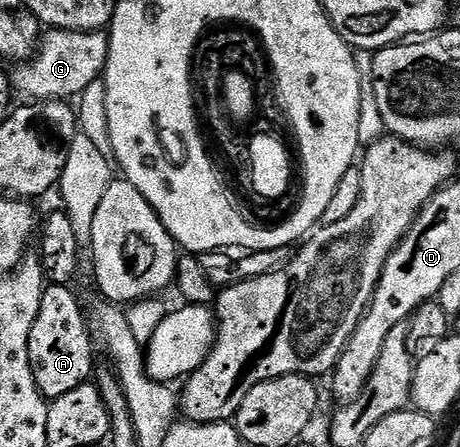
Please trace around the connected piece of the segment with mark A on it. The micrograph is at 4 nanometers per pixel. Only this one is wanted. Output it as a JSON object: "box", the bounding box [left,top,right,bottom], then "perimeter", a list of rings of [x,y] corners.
{"box":[28,284,96,402],"perimeter":[[[50,284],[44,290],[40,314],[28,338],[28,354],[36,386],[50,402],[68,394],[68,390],[76,390],[76,386],[87,383],[96,368],[94,344],[90,341],[92,328],[90,324],[90,328],[86,325],[82,304],[74,290],[64,284]]]}

